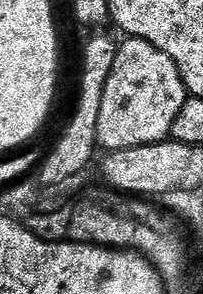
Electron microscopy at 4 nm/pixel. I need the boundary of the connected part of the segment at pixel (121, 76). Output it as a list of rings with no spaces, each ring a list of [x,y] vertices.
[[[126,38],[118,46],[115,63],[103,89],[98,121],[98,144],[106,152],[159,143],[170,138],[175,117],[183,109],[187,92],[179,69],[167,53],[142,39]]]

